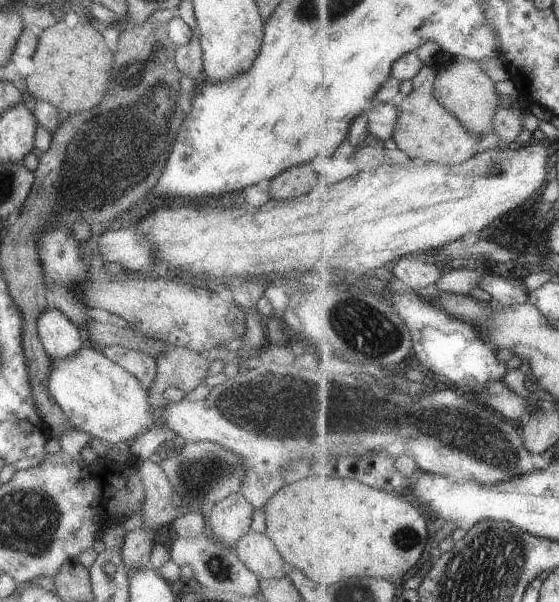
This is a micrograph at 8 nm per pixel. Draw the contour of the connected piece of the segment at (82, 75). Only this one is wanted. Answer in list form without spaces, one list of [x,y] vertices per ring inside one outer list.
[[[63,20],[44,28],[37,39],[37,46],[33,56],[30,56],[34,64],[32,76],[25,79],[24,87],[35,99],[39,99],[54,106],[58,112],[66,112],[69,115],[77,114],[93,108],[101,102],[103,94],[109,88],[111,69],[113,68],[114,54],[107,48],[101,34],[93,28],[91,22],[80,20],[73,28],[65,25]]]

